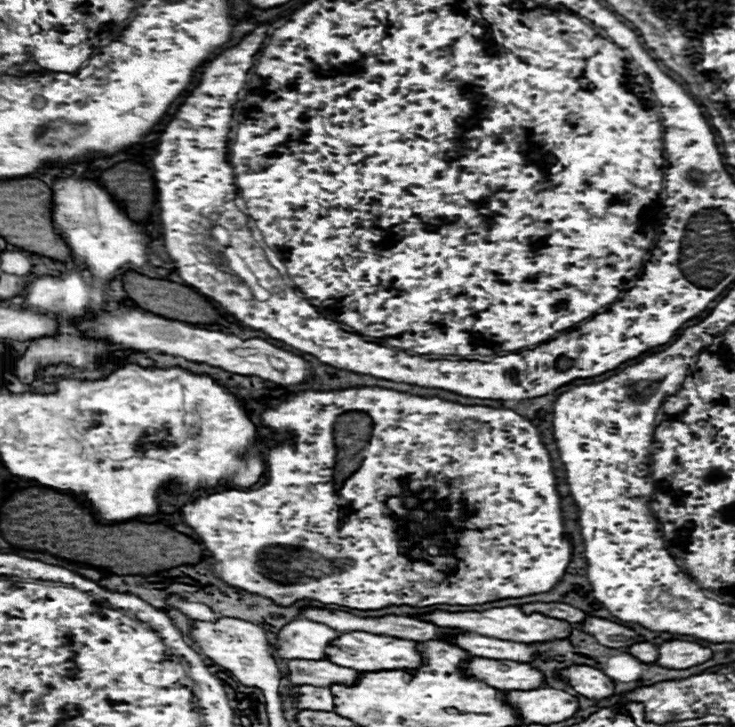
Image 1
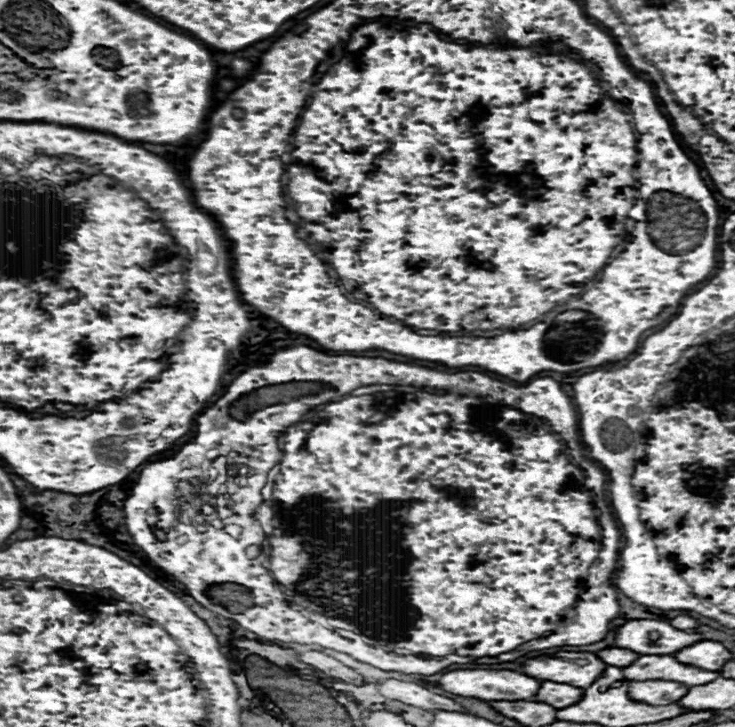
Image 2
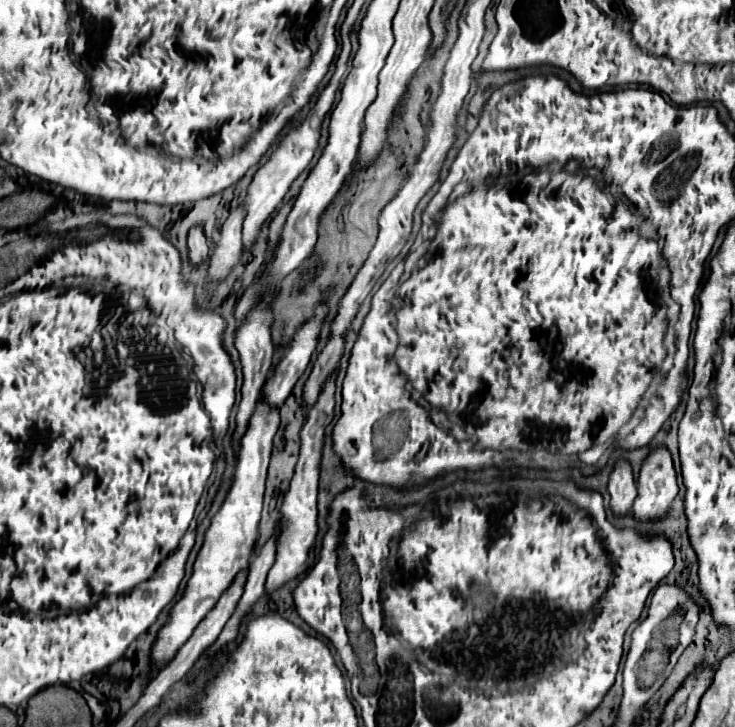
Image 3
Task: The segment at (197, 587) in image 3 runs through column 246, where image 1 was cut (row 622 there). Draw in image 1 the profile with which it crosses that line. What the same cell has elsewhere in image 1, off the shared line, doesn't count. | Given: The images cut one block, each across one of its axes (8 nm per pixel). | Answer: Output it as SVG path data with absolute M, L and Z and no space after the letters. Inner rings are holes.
M506 606L506 608L492 608L484 612L428 612L422 616L416 616L418 620L426 620L432 624L438 624L440 628L458 628L466 632L478 632L482 636L498 636L502 640L522 640L522 642L542 642L542 640L554 640L564 638L570 634L570 624L566 620L546 618L542 614L524 614L518 606Z

